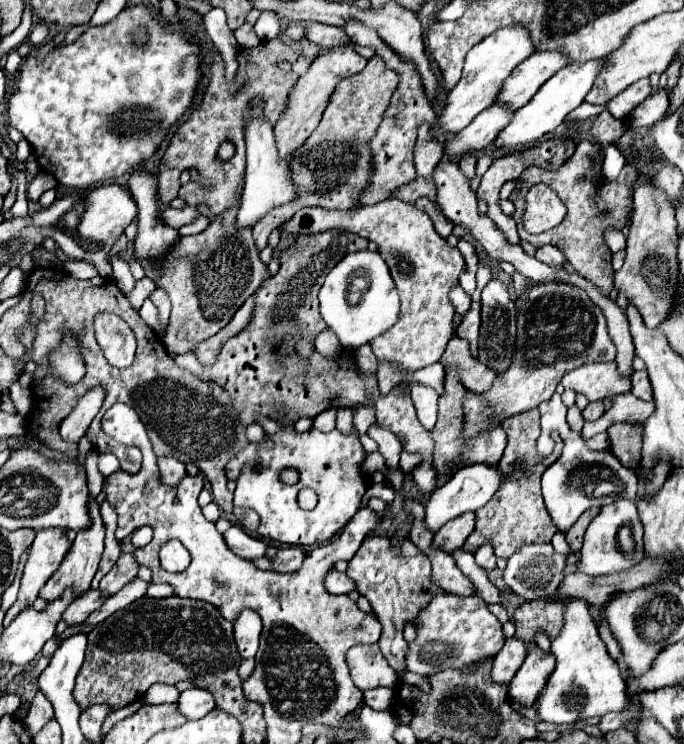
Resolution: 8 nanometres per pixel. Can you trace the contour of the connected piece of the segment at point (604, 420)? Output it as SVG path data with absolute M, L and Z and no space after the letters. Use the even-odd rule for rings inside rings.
M631 392L613 397L613 406L595 422L585 422L583 426L583 438L589 440L591 436L605 432L609 426L617 422L639 422L643 424L649 414L655 410L655 402L645 402L633 396ZM635 418L635 420L633 420Z

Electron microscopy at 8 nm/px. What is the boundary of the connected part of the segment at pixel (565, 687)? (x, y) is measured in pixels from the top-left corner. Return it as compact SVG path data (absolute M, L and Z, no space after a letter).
M561 598L561 602L565 604L563 628L551 642L551 652L557 658L557 666L539 694L539 718L553 724L575 724L577 718L623 712L631 706L631 698L625 692L625 678L597 634L597 624L589 612L589 604L581 598Z

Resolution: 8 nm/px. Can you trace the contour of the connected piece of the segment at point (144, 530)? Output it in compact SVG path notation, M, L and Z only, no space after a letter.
M141 526L131 534L131 546L135 548L143 548L145 544L149 544L149 540L153 538L153 528L149 526Z

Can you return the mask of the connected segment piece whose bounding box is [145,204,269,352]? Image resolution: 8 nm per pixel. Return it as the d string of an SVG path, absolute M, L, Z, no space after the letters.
M239 204L215 216L201 234L183 236L159 264L149 264L149 268L145 268L147 276L169 294L173 304L171 322L163 336L167 352L187 350L187 346L195 346L211 334L217 334L245 304L245 298L269 278L267 264L259 258L251 228L237 230L235 226L237 210Z

